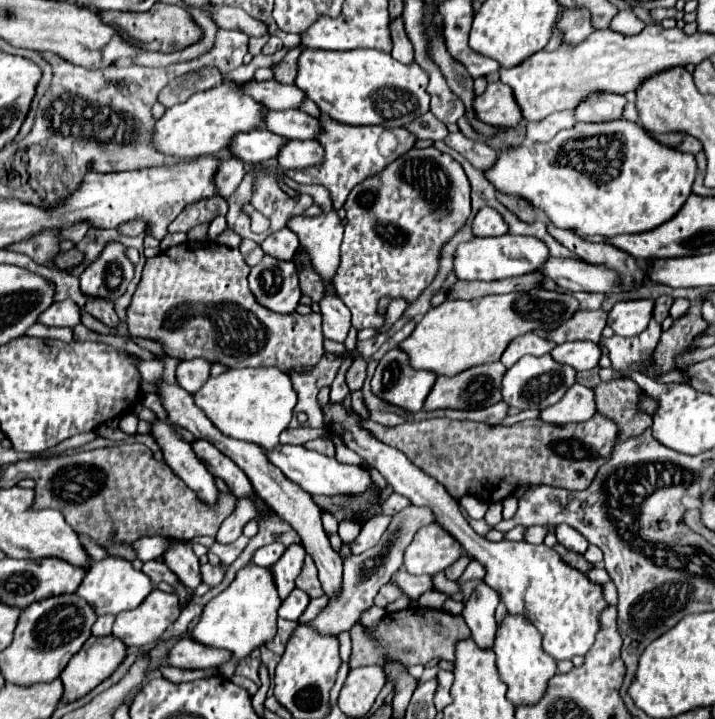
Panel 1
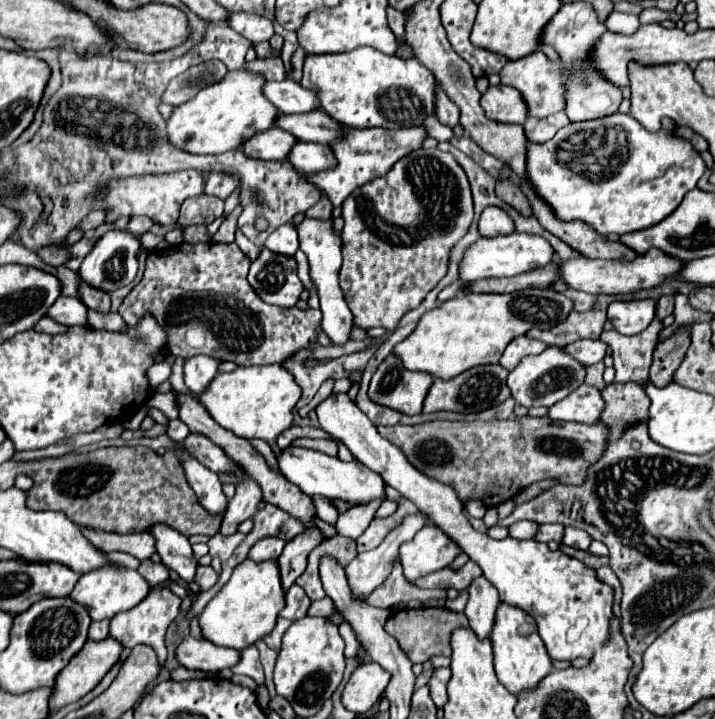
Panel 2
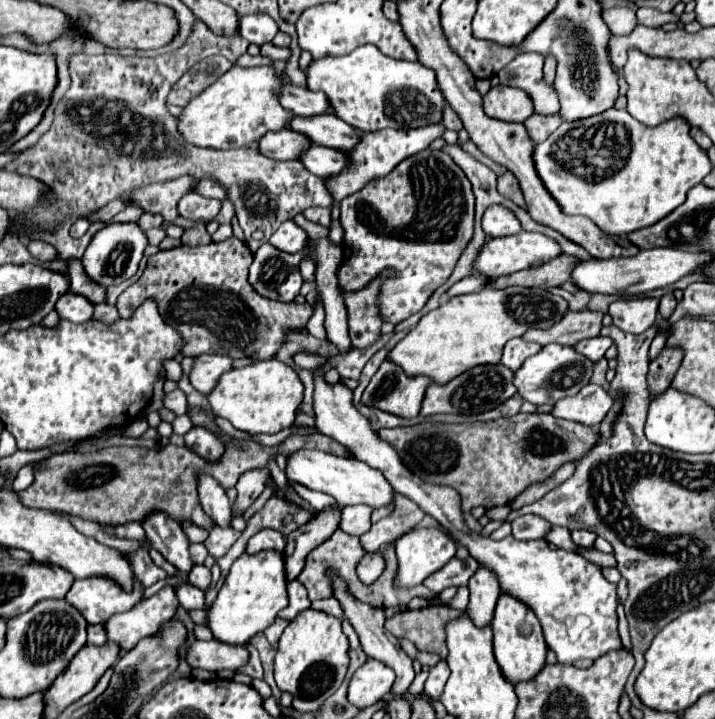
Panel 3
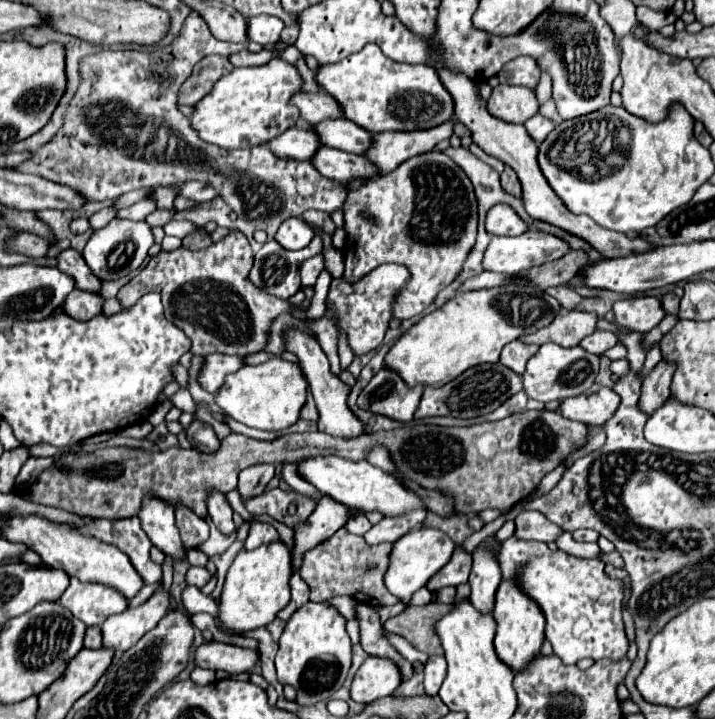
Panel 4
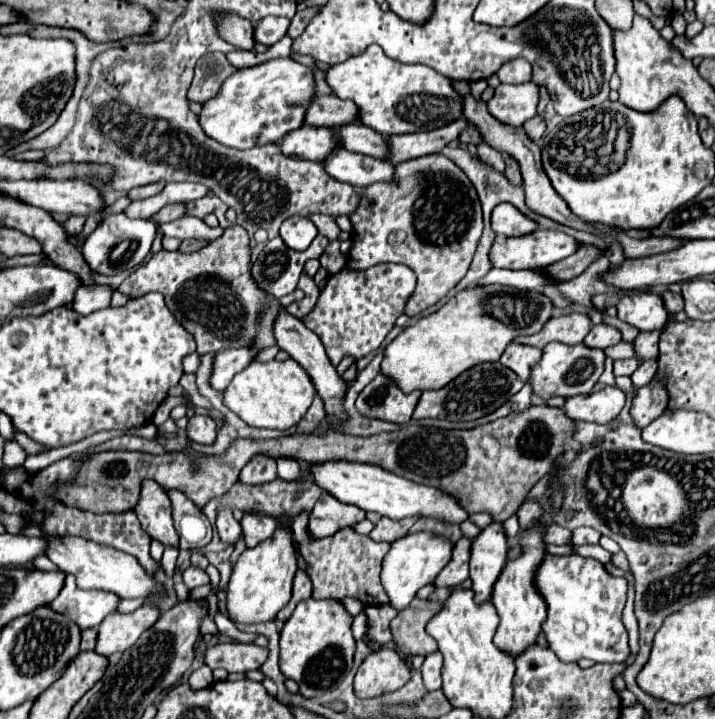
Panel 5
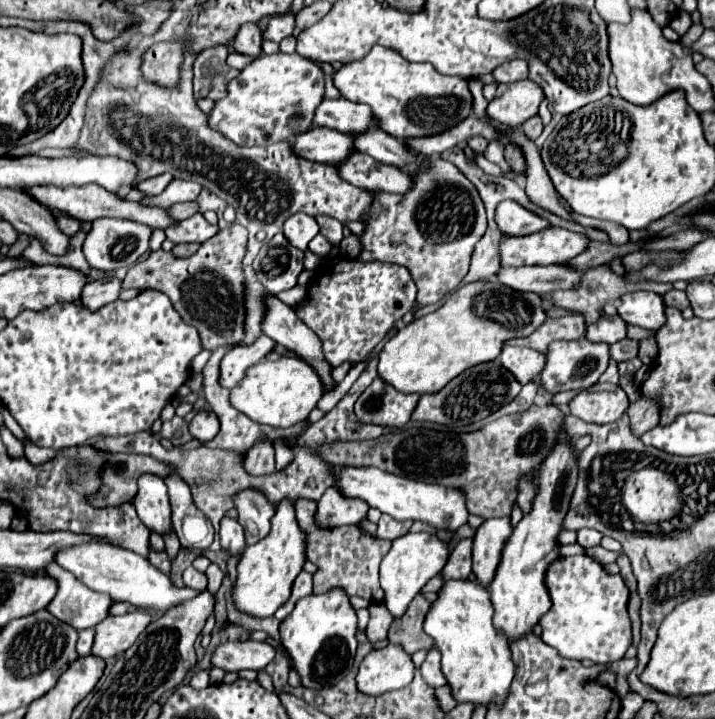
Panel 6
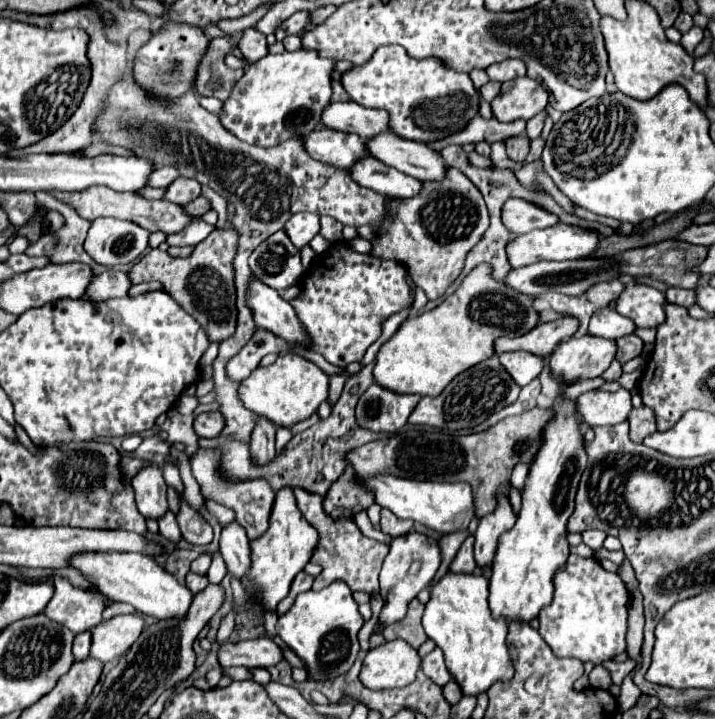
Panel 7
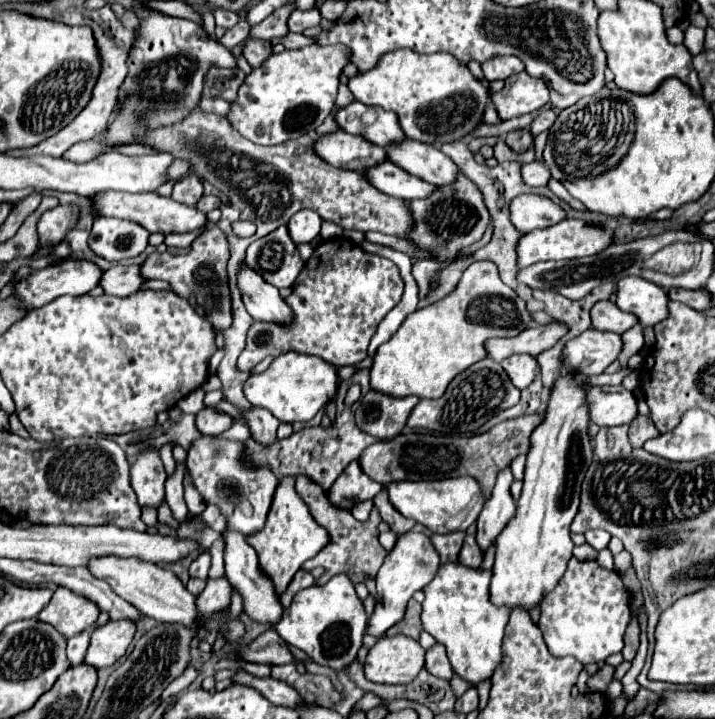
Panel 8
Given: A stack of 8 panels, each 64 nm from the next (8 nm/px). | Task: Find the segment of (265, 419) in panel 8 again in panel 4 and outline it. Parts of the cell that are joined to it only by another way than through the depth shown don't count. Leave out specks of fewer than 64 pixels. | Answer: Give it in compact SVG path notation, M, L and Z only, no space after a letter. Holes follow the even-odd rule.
M262 464L262 466L252 466L242 470L240 480L238 480L238 492L242 500L248 500L252 496L260 496L266 488L266 484L274 478L276 468L272 464Z

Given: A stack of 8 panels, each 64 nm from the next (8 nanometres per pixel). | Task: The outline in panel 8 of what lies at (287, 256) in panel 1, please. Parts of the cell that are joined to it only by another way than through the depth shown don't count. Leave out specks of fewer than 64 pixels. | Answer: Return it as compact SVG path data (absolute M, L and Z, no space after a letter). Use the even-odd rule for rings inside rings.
M312 210L296 212L296 214L290 218L290 222L288 222L290 238L292 238L296 244L312 242L312 240L320 234L320 224L322 224L322 218L320 218L318 214L314 214Z

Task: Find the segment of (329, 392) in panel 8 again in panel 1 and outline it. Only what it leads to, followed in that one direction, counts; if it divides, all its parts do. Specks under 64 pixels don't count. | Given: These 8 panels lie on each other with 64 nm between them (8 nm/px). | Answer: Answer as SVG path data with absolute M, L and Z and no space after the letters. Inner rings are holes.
M230 368L216 378L208 378L194 394L194 404L224 436L270 450L278 444L280 432L288 428L296 406L296 392L290 376L278 368Z

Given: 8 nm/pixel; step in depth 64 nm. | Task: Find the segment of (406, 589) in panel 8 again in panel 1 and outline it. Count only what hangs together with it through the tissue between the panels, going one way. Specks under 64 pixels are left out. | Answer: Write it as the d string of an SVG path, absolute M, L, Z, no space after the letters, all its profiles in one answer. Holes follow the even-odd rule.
M434 522L416 532L412 544L404 552L404 568L410 574L434 576L454 564L462 552L462 544Z

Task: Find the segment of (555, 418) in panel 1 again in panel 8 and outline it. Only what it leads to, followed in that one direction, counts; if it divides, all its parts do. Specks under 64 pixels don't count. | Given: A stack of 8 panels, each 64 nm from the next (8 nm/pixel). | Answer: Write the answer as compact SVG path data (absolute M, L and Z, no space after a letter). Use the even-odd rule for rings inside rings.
M594 386L586 392L586 404L590 422L598 426L630 424L638 414L634 394L622 386Z

